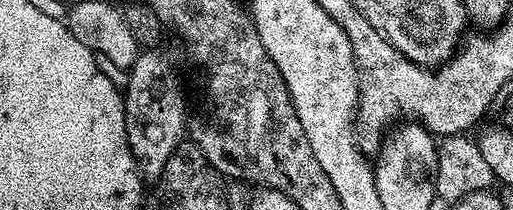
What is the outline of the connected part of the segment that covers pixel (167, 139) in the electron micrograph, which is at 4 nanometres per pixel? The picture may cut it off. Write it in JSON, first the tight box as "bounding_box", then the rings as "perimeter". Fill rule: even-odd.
{"bounding_box":[124,47,185,179],"perimeter":[[[161,47],[138,52],[133,68],[128,70],[129,86],[124,86],[127,143],[137,160],[142,178],[155,179],[163,171],[167,159],[182,144],[185,133],[185,93],[173,66],[173,57]]]}

